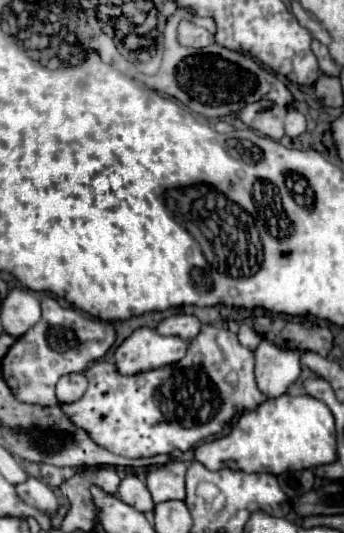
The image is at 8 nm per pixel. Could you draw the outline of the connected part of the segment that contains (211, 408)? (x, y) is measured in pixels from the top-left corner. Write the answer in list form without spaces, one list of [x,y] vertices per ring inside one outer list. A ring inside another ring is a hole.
[[[202,324],[200,334],[190,340],[188,352],[182,360],[168,364],[164,368],[156,368],[150,372],[140,372],[134,376],[118,374],[114,364],[94,362],[86,370],[88,390],[86,394],[72,404],[62,404],[64,414],[102,448],[128,456],[128,458],[150,458],[156,454],[170,454],[172,450],[190,450],[198,440],[222,434],[224,428],[246,410],[252,410],[266,402],[266,396],[258,390],[254,380],[254,354],[244,348],[236,334],[228,330],[214,328],[210,324]]]

